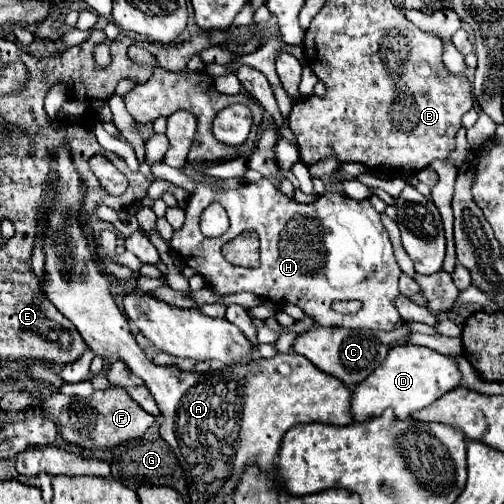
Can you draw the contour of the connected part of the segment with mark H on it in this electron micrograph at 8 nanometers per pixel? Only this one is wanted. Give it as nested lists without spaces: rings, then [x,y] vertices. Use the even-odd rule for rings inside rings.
[[[186,167],[184,173],[188,177],[196,177],[196,189],[186,207],[186,223],[180,231],[174,231],[170,247],[174,253],[182,255],[186,265],[196,269],[206,283],[226,295],[238,291],[250,291],[260,299],[268,299],[272,303],[294,303],[304,309],[316,323],[324,327],[348,327],[348,329],[376,329],[376,331],[392,331],[394,325],[400,321],[400,313],[394,307],[394,299],[398,297],[398,277],[400,267],[394,259],[392,245],[388,233],[380,221],[380,213],[370,205],[368,199],[354,201],[342,193],[324,193],[316,197],[314,203],[302,205],[290,197],[286,197],[270,179],[260,179],[256,183],[240,183],[236,189],[218,189],[212,183],[212,177]],[[210,203],[220,203],[222,207],[232,207],[232,225],[220,237],[204,237],[200,231],[200,215]],[[246,229],[254,229],[260,235],[260,267],[258,269],[244,269],[230,265],[224,261],[220,247],[230,241],[232,237],[240,235]],[[336,299],[358,299],[362,301],[362,309],[354,315],[342,315],[332,311],[332,301]]]

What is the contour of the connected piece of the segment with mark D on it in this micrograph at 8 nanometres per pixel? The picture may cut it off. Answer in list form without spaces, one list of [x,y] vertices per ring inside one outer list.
[[[402,345],[390,349],[386,361],[362,383],[352,389],[352,417],[356,423],[368,421],[392,407],[400,419],[408,419],[412,413],[428,407],[444,393],[460,385],[462,373],[454,359],[418,345]]]

